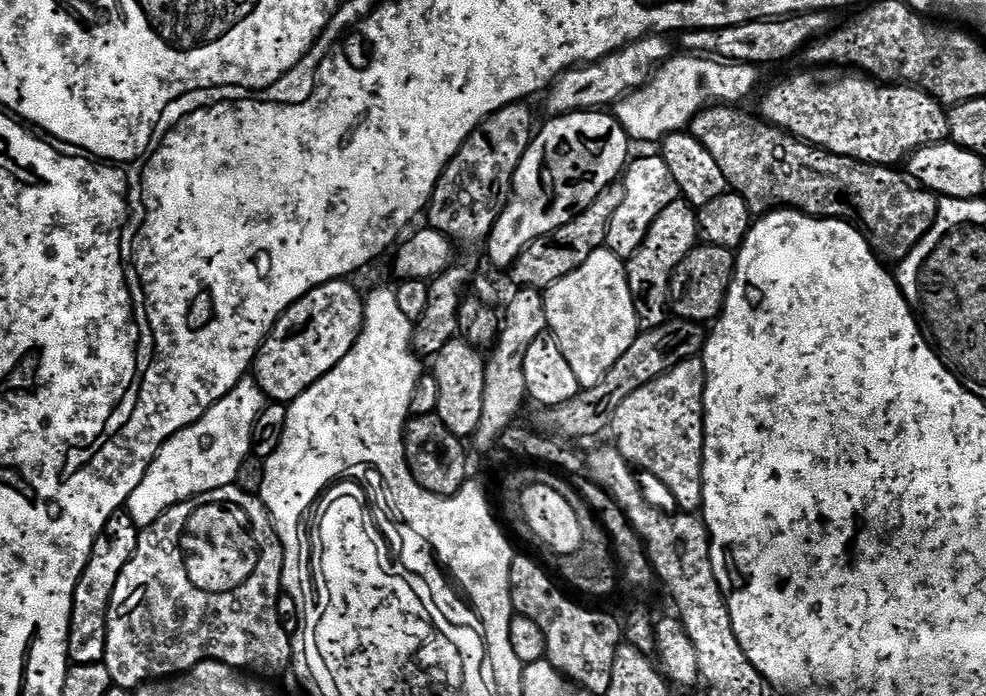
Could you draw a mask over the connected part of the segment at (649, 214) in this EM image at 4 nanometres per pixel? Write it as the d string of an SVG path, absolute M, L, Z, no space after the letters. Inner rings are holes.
M663 155L640 156L627 165L622 176L624 184L623 195L620 196L620 205L608 223L608 233L604 239L607 248L621 258L631 258L645 247L647 236L652 232L652 223L660 219L669 204L678 200L676 183L670 174L670 166L666 166Z

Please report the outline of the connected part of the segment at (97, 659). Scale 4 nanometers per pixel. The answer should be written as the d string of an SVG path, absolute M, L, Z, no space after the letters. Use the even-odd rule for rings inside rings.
M117 514L106 522L92 547L92 557L72 595L72 625L68 627L68 658L72 664L99 664L104 659L104 639L108 607L114 586L136 549L138 529L127 514Z

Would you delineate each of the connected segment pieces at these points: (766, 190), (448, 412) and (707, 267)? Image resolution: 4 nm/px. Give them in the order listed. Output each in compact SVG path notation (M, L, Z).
M736 106L705 107L693 116L690 131L694 138L698 138L698 142L702 142L702 146L706 146L706 150L710 150L710 154L714 154L714 162L722 166L722 174L729 189L741 196L754 214L795 210L807 216L847 220L864 233L872 251L884 262L899 262L908 257L910 250L918 246L920 239L935 222L938 207L936 193L917 186L903 171L882 164L864 164L861 160L826 152L814 144L805 144L781 128L773 128L755 115L747 116L740 110Z
M464 338L454 339L442 346L440 353L431 361L430 375L438 382L438 406L434 415L444 423L446 430L450 430L450 434L461 438L476 435L478 422L482 422L485 363L481 349L468 344Z
M701 243L700 248L685 251L680 265L673 268L672 279L668 282L668 299L670 312L673 317L682 320L695 320L697 322L712 322L719 317L724 308L724 300L728 296L728 287L732 285L732 274L736 271L736 257L733 249Z

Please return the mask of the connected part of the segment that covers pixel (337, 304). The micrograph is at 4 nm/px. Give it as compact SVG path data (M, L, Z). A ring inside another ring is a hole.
M347 279L331 280L328 284L310 290L297 304L291 304L284 315L272 325L272 330L256 353L254 361L254 379L269 401L297 400L310 385L334 370L334 366L338 366L338 362L342 362L342 358L350 354L364 326L364 296L354 285L348 283L352 282Z

